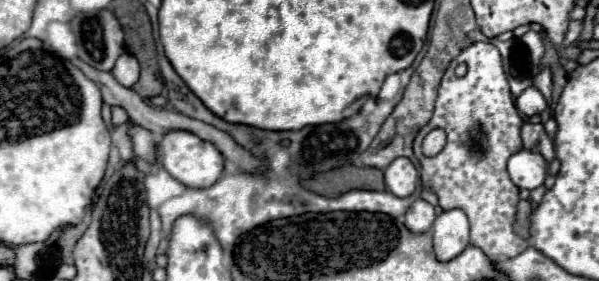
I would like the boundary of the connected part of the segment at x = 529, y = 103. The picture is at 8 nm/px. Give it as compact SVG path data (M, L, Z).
M528 86L516 98L516 108L526 116L534 116L534 114L540 114L546 108L546 100L544 100L544 96L540 94L540 90L536 86Z

